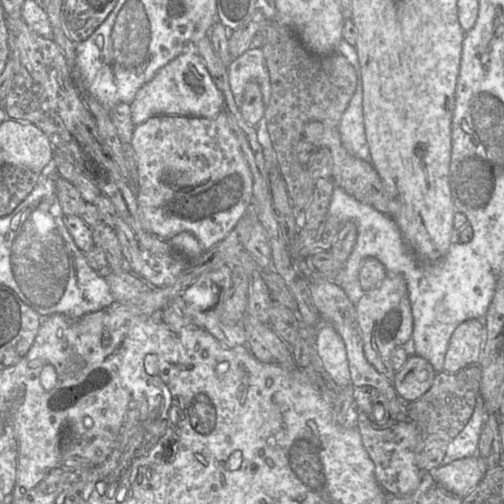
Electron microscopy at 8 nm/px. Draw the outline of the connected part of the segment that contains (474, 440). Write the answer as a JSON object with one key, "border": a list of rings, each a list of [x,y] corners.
{"border":[[[478,395],[473,414],[469,421],[462,431],[449,442],[441,464],[442,466],[452,463],[455,460],[477,454],[480,436],[487,415],[484,400]]]}

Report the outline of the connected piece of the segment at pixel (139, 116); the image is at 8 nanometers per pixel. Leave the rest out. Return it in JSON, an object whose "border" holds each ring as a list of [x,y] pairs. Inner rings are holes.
{"border":[[[188,50],[162,67],[144,84],[130,104],[135,126],[152,116],[167,114],[188,117],[214,118],[224,105],[223,95],[212,80],[204,60],[196,50]]]}

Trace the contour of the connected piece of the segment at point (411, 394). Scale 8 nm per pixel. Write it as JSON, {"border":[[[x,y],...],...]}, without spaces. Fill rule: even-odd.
{"border":[[[411,353],[391,382],[398,397],[408,403],[419,399],[429,390],[437,373],[426,359]]]}

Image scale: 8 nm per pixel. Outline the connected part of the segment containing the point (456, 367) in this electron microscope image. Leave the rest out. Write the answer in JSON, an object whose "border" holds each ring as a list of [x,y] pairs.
{"border":[[[469,319],[460,324],[450,338],[443,371],[455,373],[477,363],[485,339],[484,319]]]}

